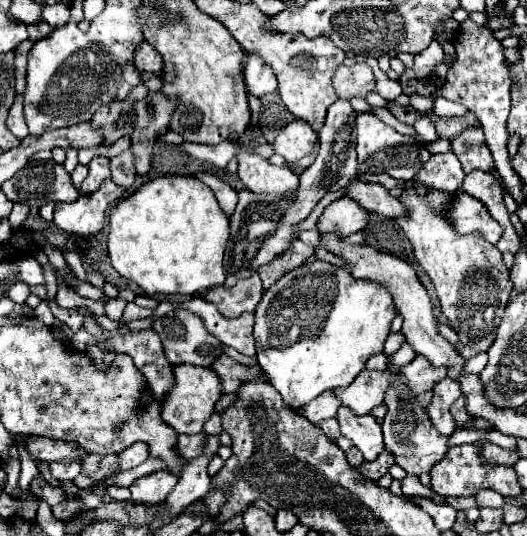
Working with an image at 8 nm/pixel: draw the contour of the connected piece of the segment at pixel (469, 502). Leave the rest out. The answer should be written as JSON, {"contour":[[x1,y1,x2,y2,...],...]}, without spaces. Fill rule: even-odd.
{"contour":[[459,497,459,499,447,499,447,505,453,505,457,511,463,511,463,509,471,509,471,507,479,507,475,497]]}

